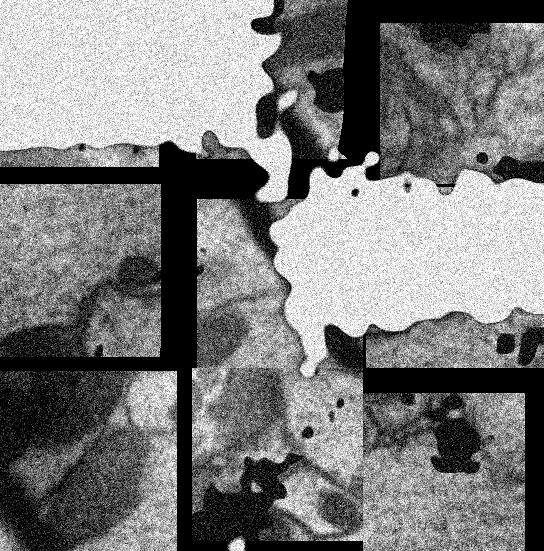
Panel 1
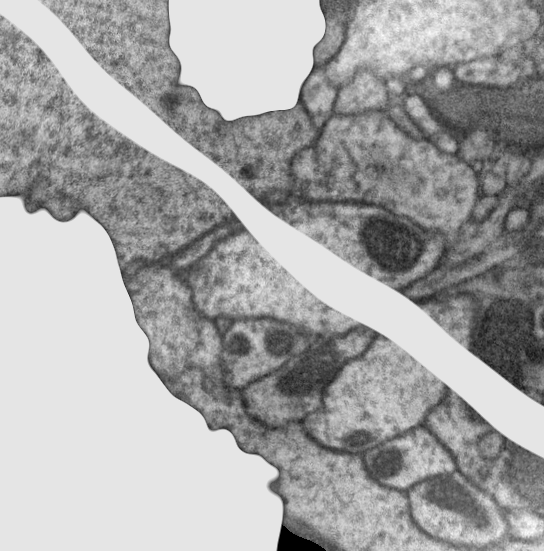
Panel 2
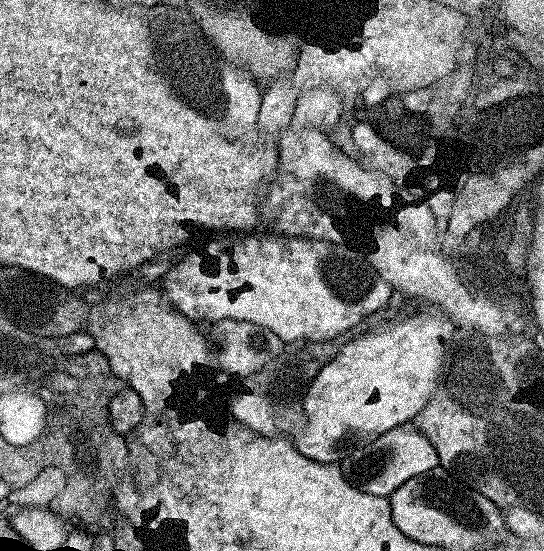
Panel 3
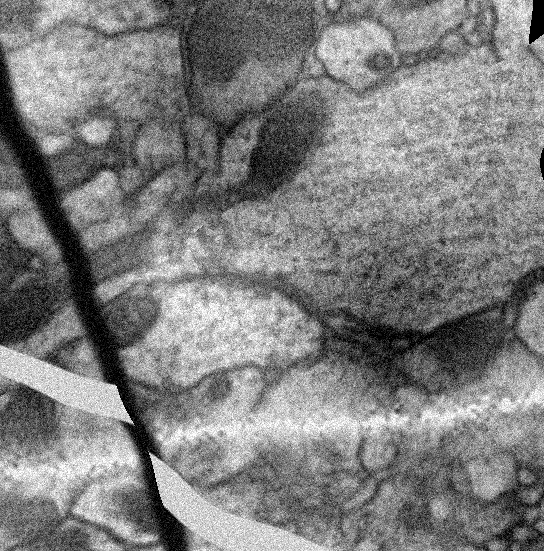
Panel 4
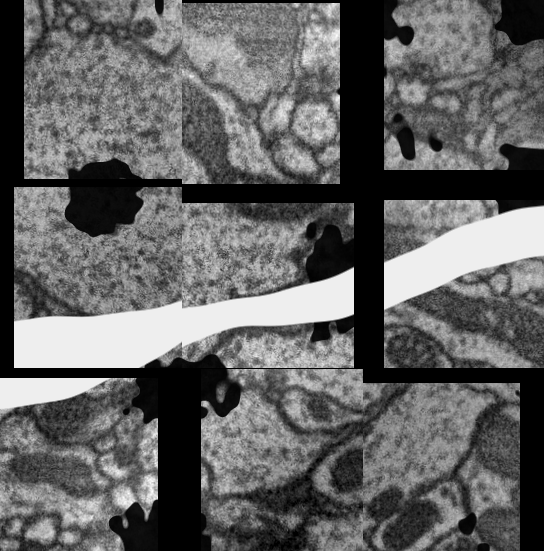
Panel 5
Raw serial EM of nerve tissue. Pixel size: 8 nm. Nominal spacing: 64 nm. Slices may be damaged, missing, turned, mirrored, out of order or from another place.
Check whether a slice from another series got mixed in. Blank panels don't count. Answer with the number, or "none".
none

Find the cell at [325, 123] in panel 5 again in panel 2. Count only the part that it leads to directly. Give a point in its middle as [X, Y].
[365, 94]

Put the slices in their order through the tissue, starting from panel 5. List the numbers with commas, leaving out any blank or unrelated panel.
5, 4, 3, 1, 2

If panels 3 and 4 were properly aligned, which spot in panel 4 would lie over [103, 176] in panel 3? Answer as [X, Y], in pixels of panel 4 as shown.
[403, 225]

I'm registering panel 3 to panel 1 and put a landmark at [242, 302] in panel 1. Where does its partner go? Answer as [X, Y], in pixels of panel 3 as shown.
[321, 240]

